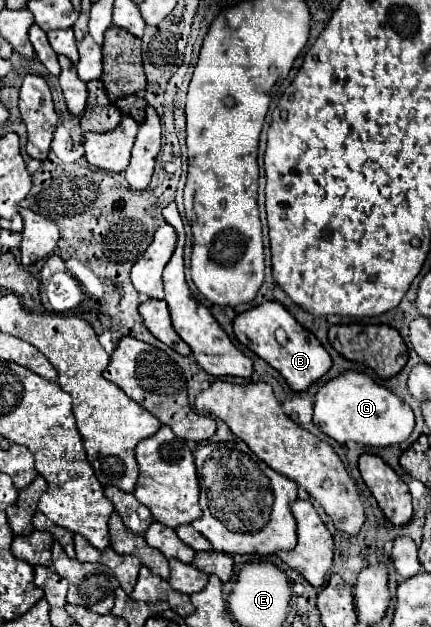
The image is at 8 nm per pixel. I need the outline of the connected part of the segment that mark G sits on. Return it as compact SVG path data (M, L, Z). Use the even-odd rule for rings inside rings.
M346 372L326 382L314 400L314 424L320 432L340 444L356 442L362 446L382 448L404 442L414 430L414 414L388 388L376 384L370 376L360 372Z

